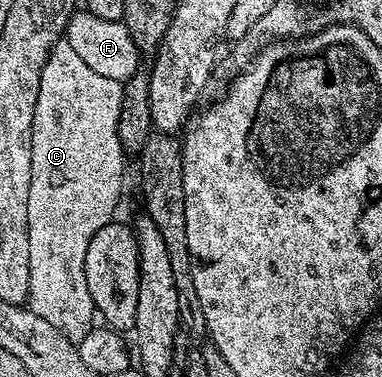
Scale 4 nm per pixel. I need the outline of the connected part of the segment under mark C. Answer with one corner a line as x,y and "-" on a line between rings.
60,40
47,57
45,71
41,71
41,87
37,91
37,105
33,111
33,139
31,140
33,171
29,179
29,291
31,292
29,307
34,313
41,315
41,319
53,323
53,327
57,327
57,331
61,331
66,340
76,343
93,327
91,317
96,316
95,304
89,295
89,287
85,283
85,251
89,251
89,243
93,239
93,235
97,235
97,231
101,231
101,227
105,227
111,222
113,209
119,198
125,193
122,183
125,150
119,142
119,132
117,131
122,106
123,85
113,79
105,79
105,75
97,75
97,71
93,71
93,67
86,65
85,59
81,59
81,55
77,55
77,51
73,51
73,47
67,40

